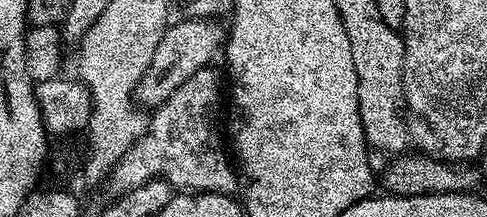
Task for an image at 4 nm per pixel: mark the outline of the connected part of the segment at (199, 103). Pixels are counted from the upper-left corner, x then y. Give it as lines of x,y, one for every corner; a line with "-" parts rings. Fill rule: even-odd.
211,66
203,67
186,85
178,85
167,101
151,112
148,134
131,149
142,170
153,167
153,172
162,173
173,188
188,193
232,193
236,187
237,172
229,148
224,148
224,131
220,128
220,75
212,70

